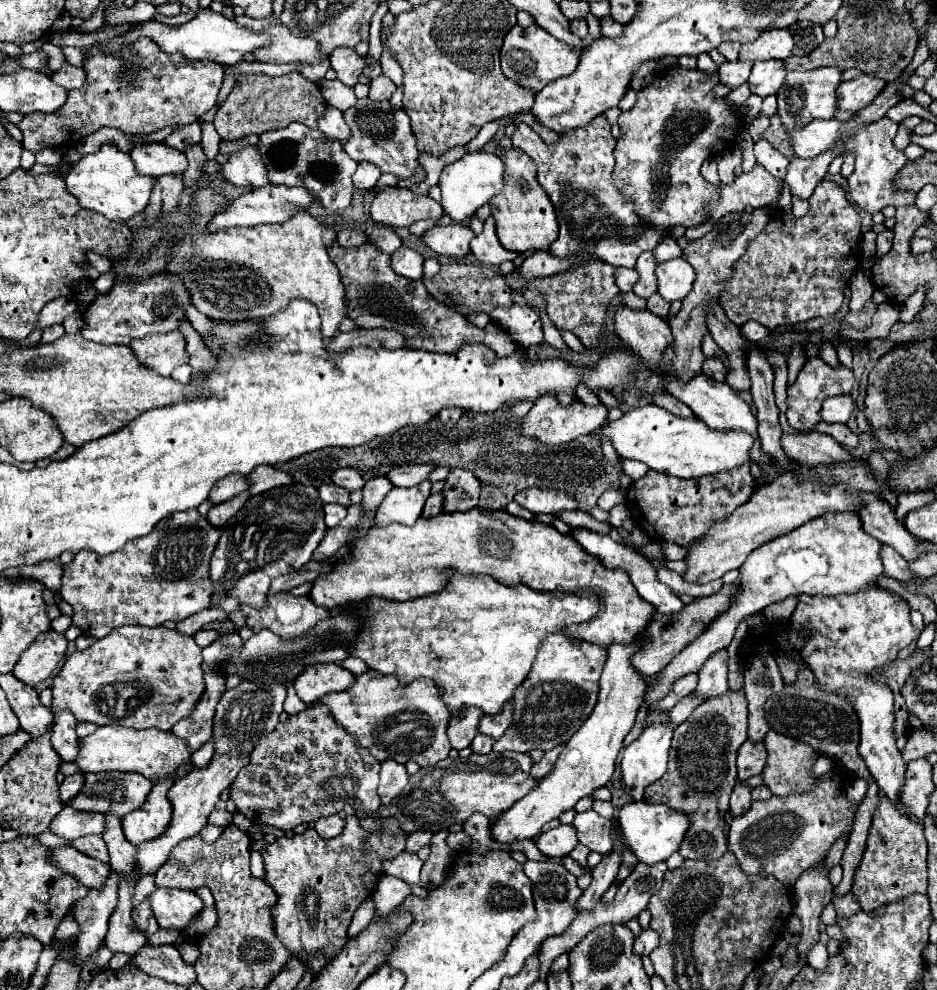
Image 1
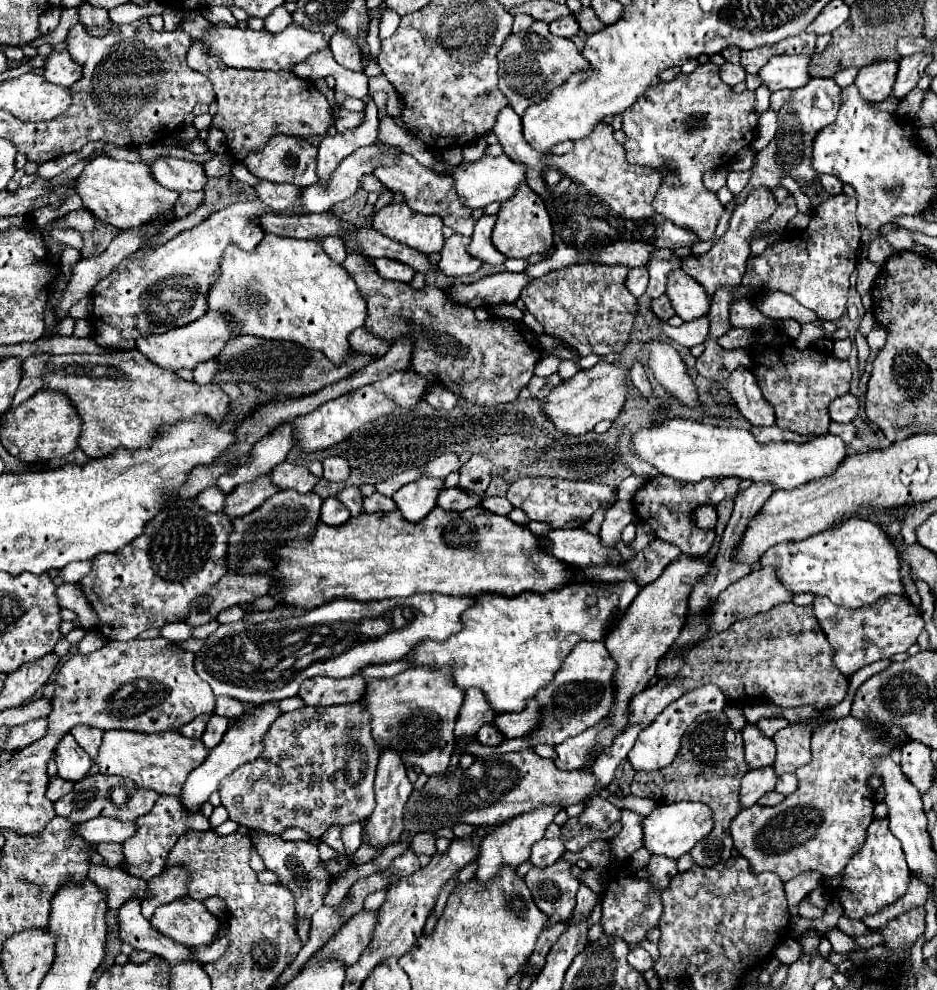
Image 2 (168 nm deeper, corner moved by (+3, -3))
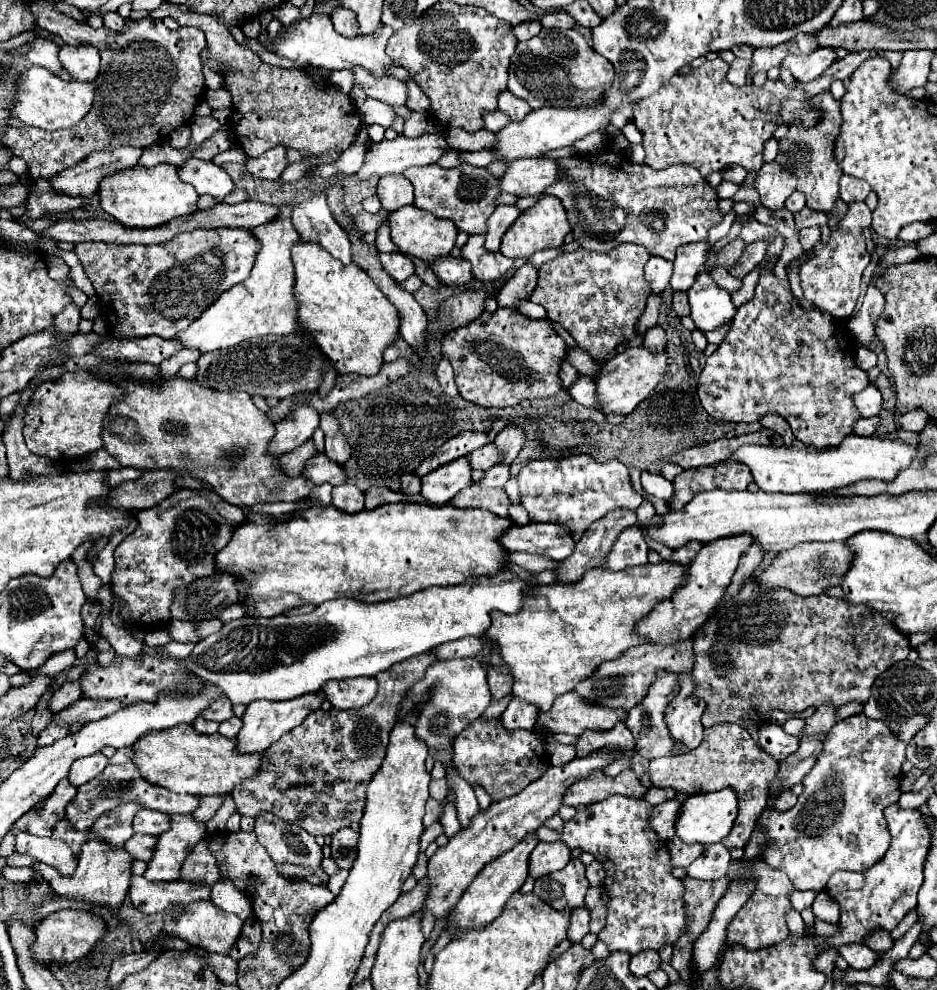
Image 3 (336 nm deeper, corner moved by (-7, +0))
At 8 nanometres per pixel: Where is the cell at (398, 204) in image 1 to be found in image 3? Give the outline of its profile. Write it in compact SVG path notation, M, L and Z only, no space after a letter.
M407 205L407 207L391 213L389 215L389 229L391 229L393 243L399 247L401 253L419 257L427 263L437 257L449 255L451 249L455 247L455 237L457 237L457 229L455 229L455 225L451 225L451 221L435 217L433 213L417 209L415 205Z

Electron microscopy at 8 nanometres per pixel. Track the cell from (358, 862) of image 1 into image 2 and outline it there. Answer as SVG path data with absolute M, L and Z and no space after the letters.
M249 832L249 834L253 840L253 848L263 858L265 866L275 874L279 874L281 884L291 888L293 896L297 898L297 918L303 916L311 918L313 912L323 906L323 896L327 894L331 880L327 870L321 866L321 860L317 856L317 846L313 842L303 842L303 840L287 842L281 836L273 836L267 832Z

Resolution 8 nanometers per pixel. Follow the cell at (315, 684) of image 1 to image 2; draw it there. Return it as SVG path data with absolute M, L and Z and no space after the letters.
M351 676L345 680L313 678L301 684L299 696L305 700L305 706L333 706L349 704L363 698L367 682L363 676Z

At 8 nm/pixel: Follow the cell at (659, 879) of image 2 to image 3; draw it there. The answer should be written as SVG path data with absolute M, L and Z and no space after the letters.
M677 837L669 841L669 853L673 867L689 867L703 851L703 845L685 845Z

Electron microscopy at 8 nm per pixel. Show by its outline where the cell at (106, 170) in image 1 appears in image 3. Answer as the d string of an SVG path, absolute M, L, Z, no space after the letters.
M161 163L155 167L135 165L131 169L121 169L119 173L103 177L99 181L99 201L101 209L113 219L127 227L157 227L173 217L183 217L197 211L197 191L191 185L183 183L177 175L177 167Z

